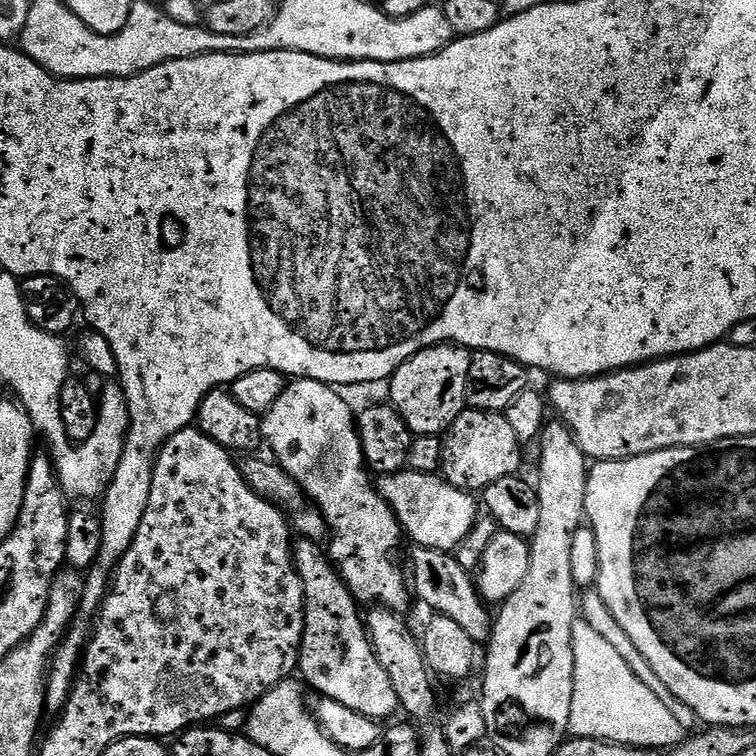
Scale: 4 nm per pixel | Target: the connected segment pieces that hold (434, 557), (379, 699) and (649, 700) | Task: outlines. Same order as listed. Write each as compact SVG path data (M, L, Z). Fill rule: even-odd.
M413 547L408 556L408 568L406 564L406 579L410 585L410 592L416 596L435 615L445 616L458 622L466 634L478 646L487 645L492 639L493 613L489 605L480 597L480 590L476 587L473 573L458 562L451 552L434 550L433 548Z
M297 539L292 546L292 560L304 591L304 633L298 665L299 675L304 675L303 683L316 694L342 702L342 706L350 706L350 710L358 710L366 718L387 721L387 716L400 708L398 694L394 694L390 674L382 670L382 662L378 662L368 640L361 605L345 586L327 551L314 541Z
M577 618L574 622L572 645L574 646L574 658L576 661L574 662L574 698L570 706L568 731L573 737L585 736L595 740L609 740L615 744L629 744L630 746L642 746L643 748L669 748L684 739L686 730L674 719L674 714L670 714L670 709L652 693L648 684L642 682L642 678L638 678L638 674L634 674L634 670L630 670L630 666L626 666L625 660L622 659L622 654L618 654L618 650L614 650L614 646L610 646L610 642L606 642L606 638L601 638L583 618Z

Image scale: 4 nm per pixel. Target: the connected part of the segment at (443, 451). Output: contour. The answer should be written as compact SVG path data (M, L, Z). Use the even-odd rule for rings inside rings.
M465 407L464 411L458 414L455 422L448 427L448 431L443 433L442 447L438 452L438 468L450 486L463 492L480 494L486 486L490 486L490 482L498 482L498 478L515 476L521 471L520 450L522 443L514 434L513 427L507 422L504 412L487 412Z

